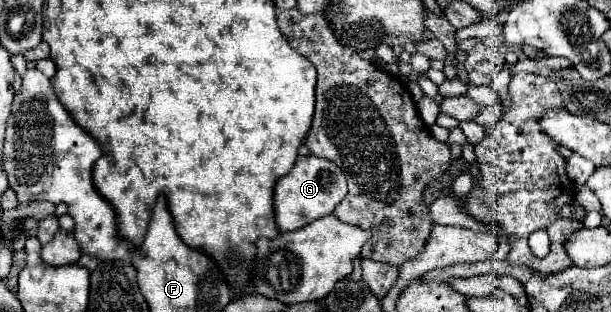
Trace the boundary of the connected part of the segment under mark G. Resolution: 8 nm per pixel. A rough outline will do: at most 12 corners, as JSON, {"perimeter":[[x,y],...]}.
{"perimeter":[[299,156],[275,186],[275,218],[293,232],[333,214],[347,180]]}

